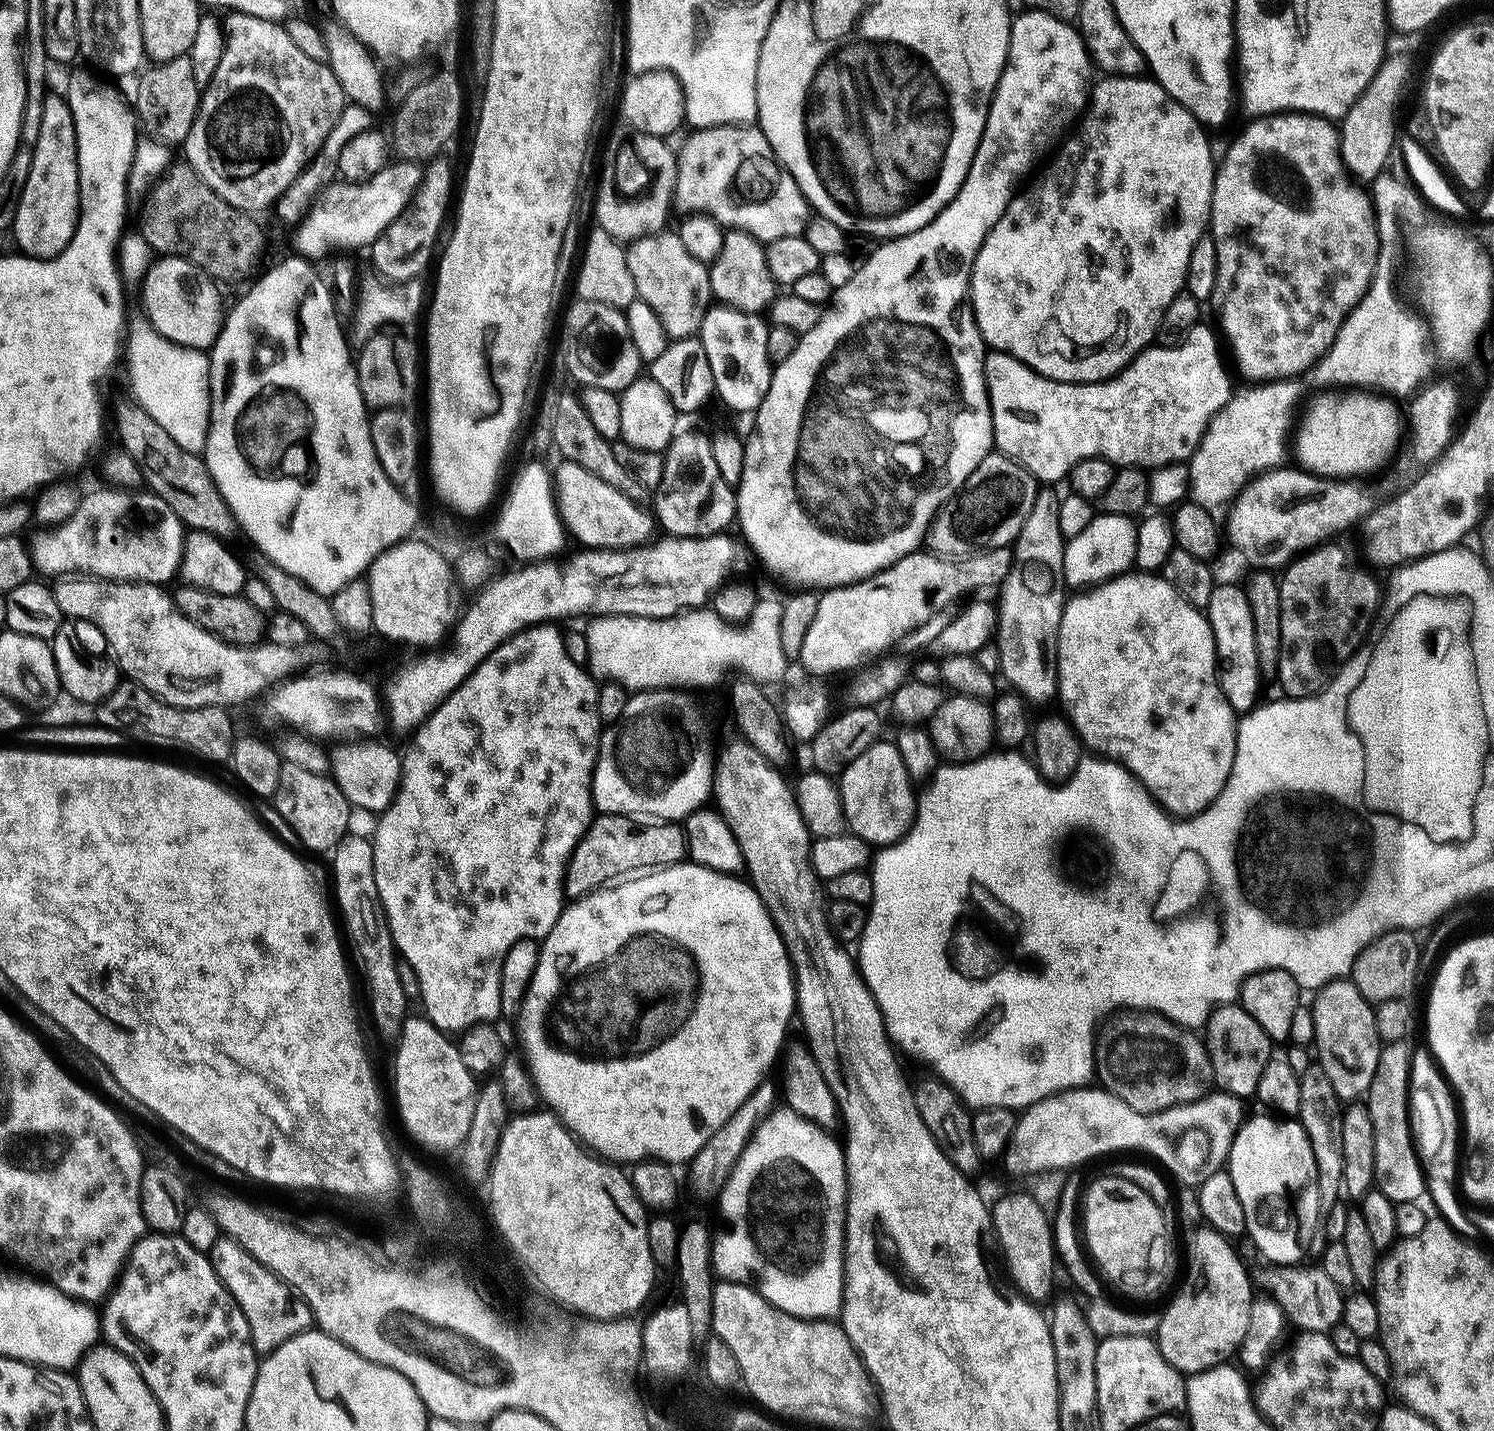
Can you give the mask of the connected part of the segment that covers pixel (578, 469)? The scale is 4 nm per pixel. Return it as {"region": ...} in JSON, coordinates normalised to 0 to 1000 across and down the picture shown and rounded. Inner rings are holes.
{"region":[[[376,321],[374,324],[375,325],[371,327],[371,343],[375,356],[375,363],[378,364],[380,374],[382,377],[384,375],[388,382],[394,384],[428,383],[433,381],[437,377],[436,375],[436,366],[438,369],[438,361],[433,354],[424,352],[422,348],[419,348],[419,345],[411,342],[411,340],[403,337],[403,334],[400,334],[400,331],[395,331],[395,328],[390,328],[390,326],[387,326],[387,323]]]}

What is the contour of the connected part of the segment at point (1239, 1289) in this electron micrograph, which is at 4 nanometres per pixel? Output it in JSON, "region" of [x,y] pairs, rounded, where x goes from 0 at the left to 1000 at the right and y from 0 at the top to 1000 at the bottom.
{"region":[[[808,857],[797,859],[796,864],[798,864],[795,867],[795,890],[793,892],[793,898],[788,901],[782,915],[776,917],[776,926],[772,932],[778,949],[780,949],[780,952],[790,960],[815,956],[817,953],[823,952],[829,945],[831,935],[834,935],[834,927],[837,927],[837,913],[839,908],[836,887],[830,881],[829,874],[823,864]]]}

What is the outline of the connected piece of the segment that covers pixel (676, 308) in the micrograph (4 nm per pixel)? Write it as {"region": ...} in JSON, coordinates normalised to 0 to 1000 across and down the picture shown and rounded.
{"region":[[[442,161],[436,165],[431,165],[428,168],[424,168],[420,171],[419,175],[420,177],[420,185],[422,186],[422,191],[424,191],[424,200],[426,201],[426,205],[428,209],[432,211],[432,214],[435,214],[435,217],[438,217],[438,219],[440,219],[440,223],[443,225],[443,231],[446,231],[446,233],[450,238],[460,238],[465,235],[468,233],[470,228],[471,221],[474,218],[475,213],[477,212],[478,208],[477,206],[477,198],[474,194],[475,189],[475,185],[471,182],[465,180],[462,177],[462,175],[459,175],[459,172],[456,172],[456,166],[452,161]]]}

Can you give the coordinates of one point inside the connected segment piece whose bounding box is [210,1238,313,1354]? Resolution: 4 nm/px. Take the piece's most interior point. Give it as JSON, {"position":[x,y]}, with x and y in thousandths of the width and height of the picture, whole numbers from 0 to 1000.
{"position":[183,920]}

